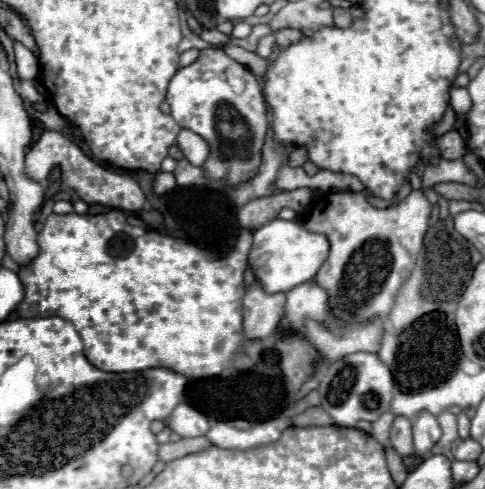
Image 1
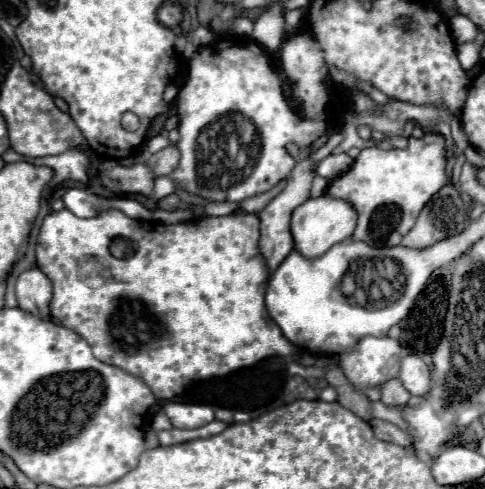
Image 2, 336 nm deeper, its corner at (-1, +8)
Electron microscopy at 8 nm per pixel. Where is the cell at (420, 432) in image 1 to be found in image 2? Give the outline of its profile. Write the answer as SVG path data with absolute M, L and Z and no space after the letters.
M408 354L402 360L402 368L398 378L402 380L404 388L412 396L424 396L430 388L430 376L428 376L428 366L418 354Z

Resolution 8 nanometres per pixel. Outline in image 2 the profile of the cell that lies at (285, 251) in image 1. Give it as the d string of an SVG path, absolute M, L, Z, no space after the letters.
M328 194L310 198L302 206L298 206L292 214L292 236L294 236L296 248L300 248L304 256L322 256L328 248L332 248L332 244L338 244L352 236L356 228L356 218L358 214L348 200L332 198Z

